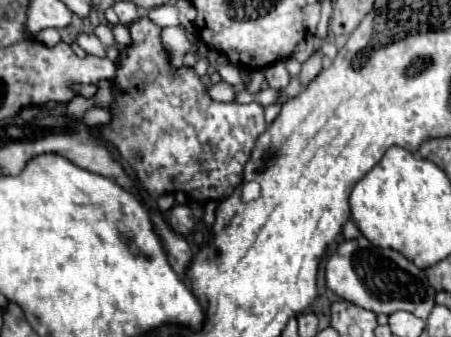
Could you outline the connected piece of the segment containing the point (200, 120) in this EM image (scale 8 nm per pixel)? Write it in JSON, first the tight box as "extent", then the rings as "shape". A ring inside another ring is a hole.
{"extent":[102,18,266,204],"shape":[[[138,18],[136,22],[132,22],[130,34],[134,42],[120,56],[116,76],[120,98],[110,106],[114,118],[102,130],[104,138],[110,140],[120,150],[122,158],[132,164],[140,184],[152,198],[170,192],[172,184],[174,190],[182,190],[186,196],[202,204],[208,200],[224,200],[242,182],[242,170],[250,158],[254,142],[266,130],[264,108],[258,102],[214,102],[206,94],[206,88],[192,68],[172,70],[168,54],[160,42],[160,26],[152,24],[148,18]]]}

